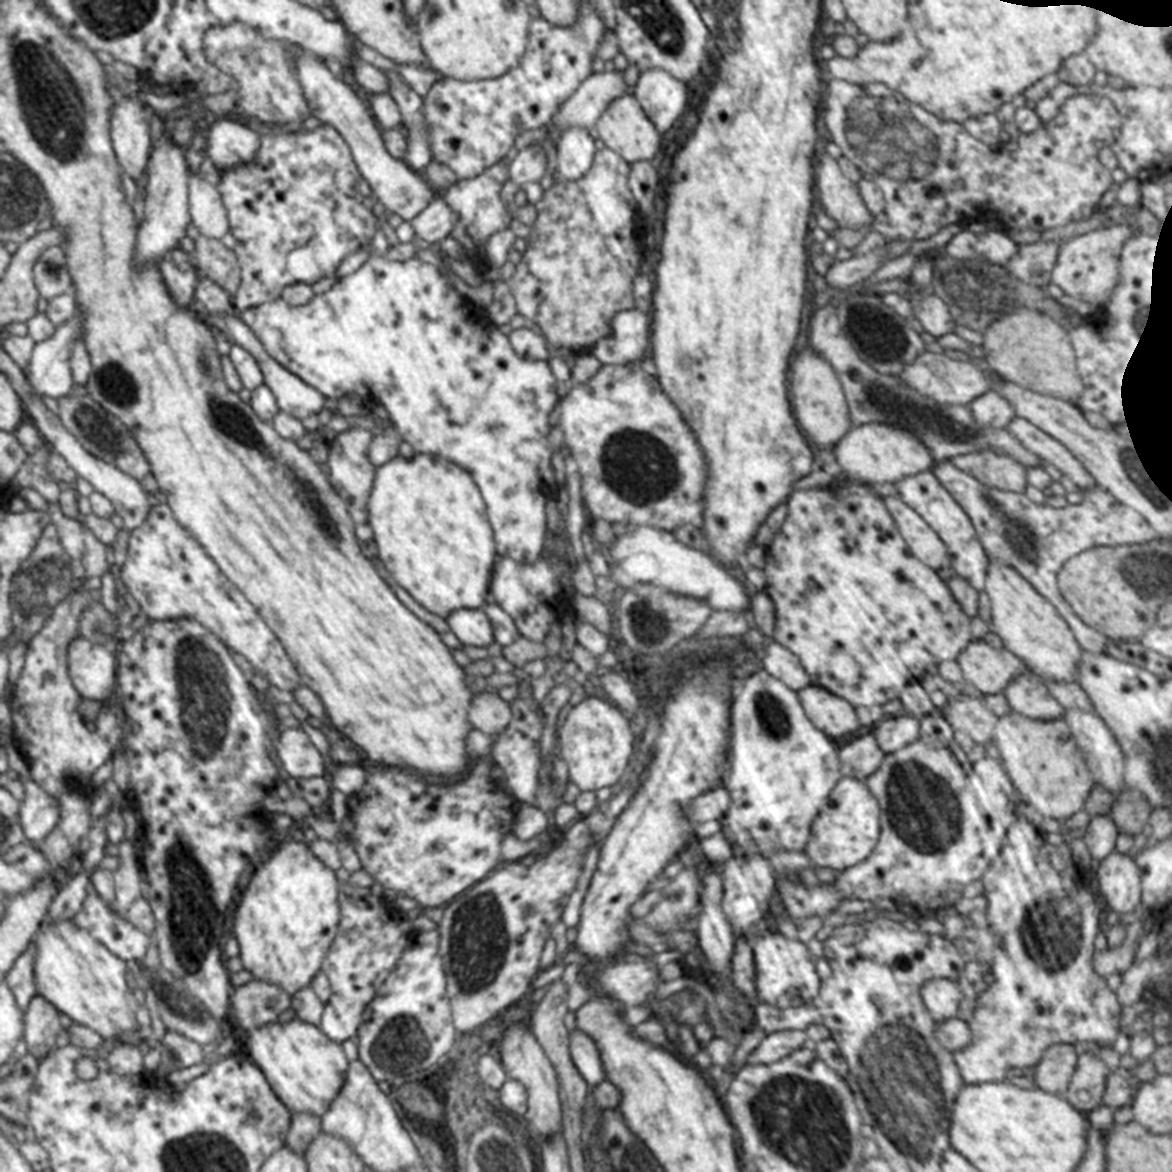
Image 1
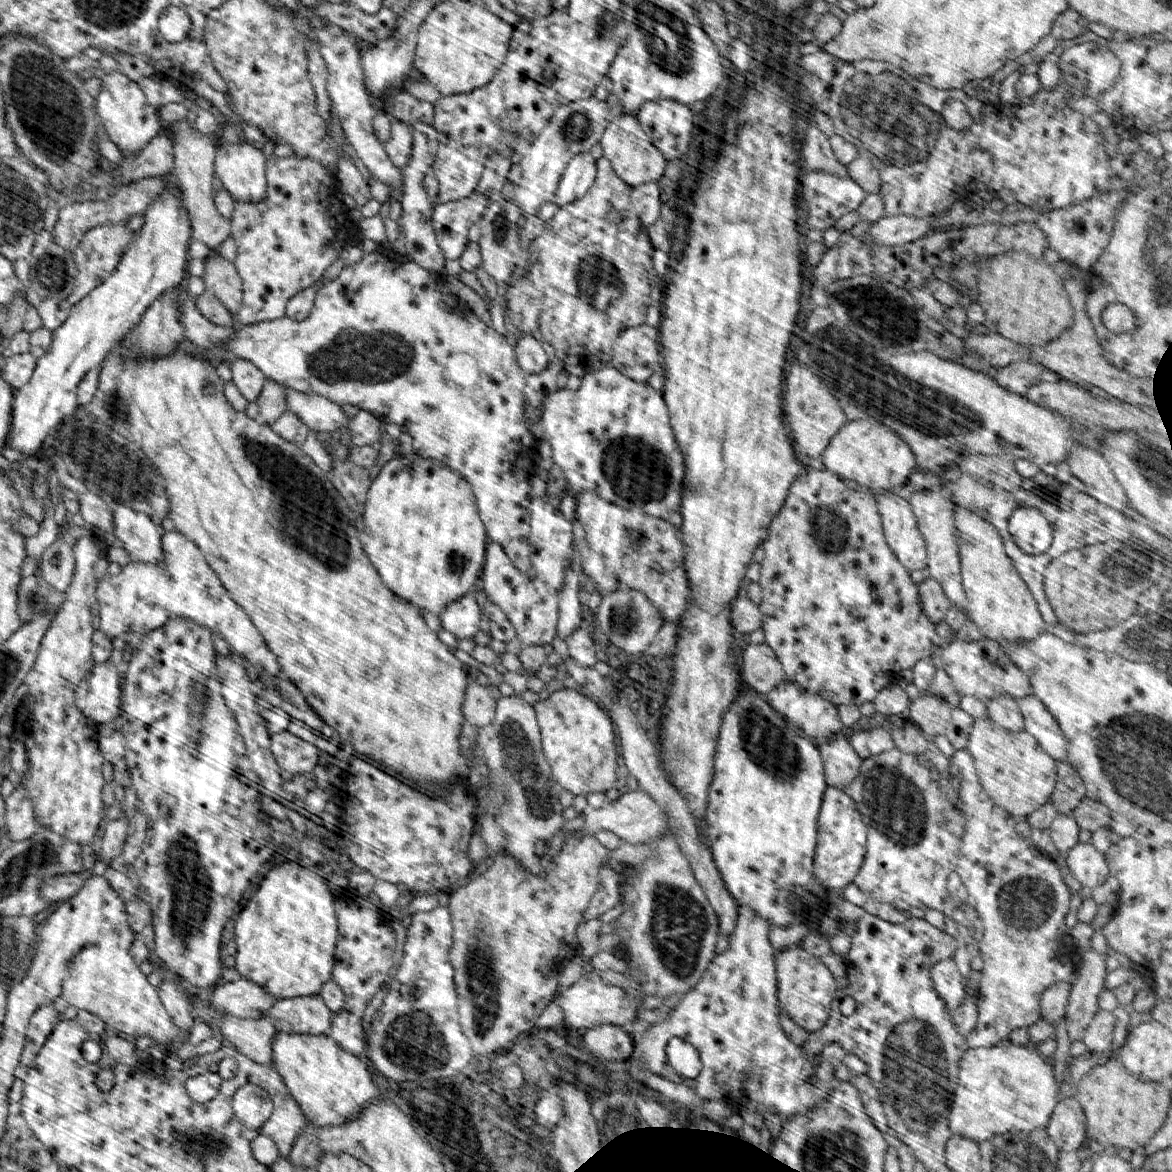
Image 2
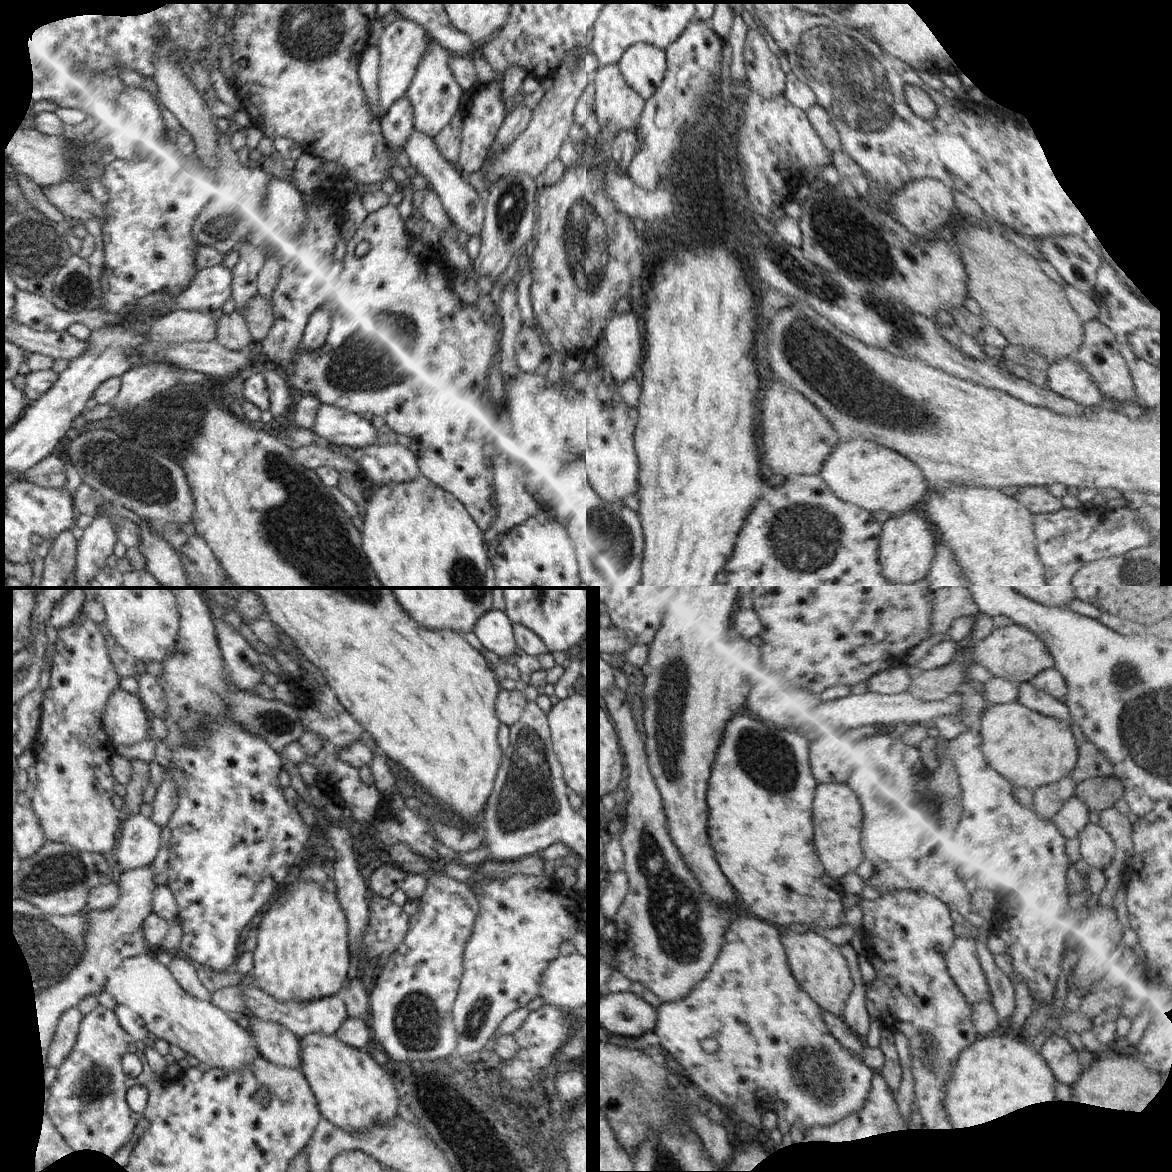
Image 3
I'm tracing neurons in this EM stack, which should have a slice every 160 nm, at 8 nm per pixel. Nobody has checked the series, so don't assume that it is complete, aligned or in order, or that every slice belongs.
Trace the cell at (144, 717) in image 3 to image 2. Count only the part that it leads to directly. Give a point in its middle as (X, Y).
(99, 697)

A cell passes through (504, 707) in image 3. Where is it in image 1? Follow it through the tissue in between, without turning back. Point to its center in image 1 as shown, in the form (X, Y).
(488, 712)

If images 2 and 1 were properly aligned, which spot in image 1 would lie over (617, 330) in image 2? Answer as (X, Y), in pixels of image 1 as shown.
(609, 323)

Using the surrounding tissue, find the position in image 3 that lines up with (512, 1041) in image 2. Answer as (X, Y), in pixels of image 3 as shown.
(515, 1021)

